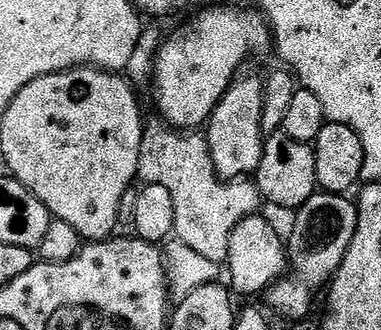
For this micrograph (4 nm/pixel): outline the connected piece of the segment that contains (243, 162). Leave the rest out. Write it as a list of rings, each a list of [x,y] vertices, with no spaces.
[[[244,72],[237,77],[214,108],[206,123],[206,137],[218,177],[225,180],[244,180],[255,175],[258,164],[262,164],[266,141],[262,128],[263,107],[264,78]]]

